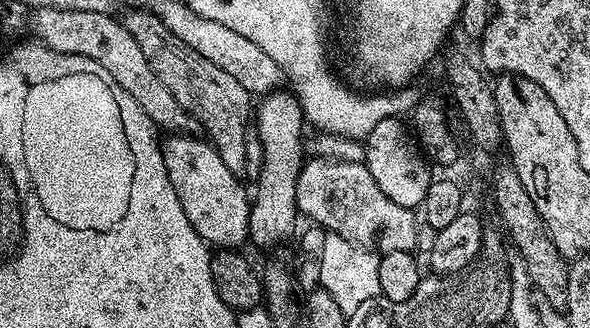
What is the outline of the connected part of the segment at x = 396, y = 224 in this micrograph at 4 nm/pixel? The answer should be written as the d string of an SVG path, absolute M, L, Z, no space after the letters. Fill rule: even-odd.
M310 157L298 176L297 209L304 217L306 214L311 221L326 226L326 231L342 237L362 251L374 251L378 255L396 250L412 251L417 242L418 215L389 199L361 160L324 162L321 158Z

